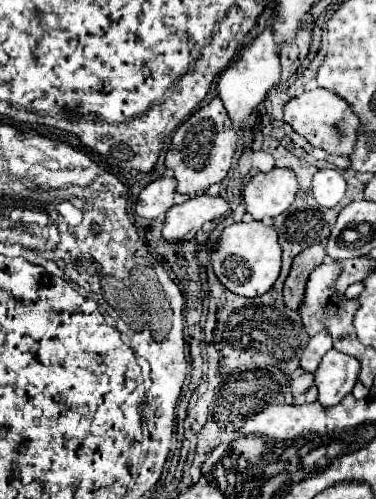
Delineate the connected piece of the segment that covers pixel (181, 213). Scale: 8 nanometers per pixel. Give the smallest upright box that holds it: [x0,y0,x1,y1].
[162,196,228,242]

